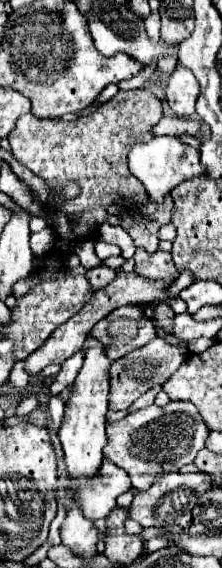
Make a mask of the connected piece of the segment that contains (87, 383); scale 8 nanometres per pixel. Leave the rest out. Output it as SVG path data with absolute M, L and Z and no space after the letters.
M95 339L85 341L85 363L73 381L73 393L65 407L65 421L59 429L61 447L65 451L65 465L71 481L93 479L99 473L99 465L103 461L103 447L107 443L105 437L105 413L107 413L107 393L109 393L109 365L103 345Z

